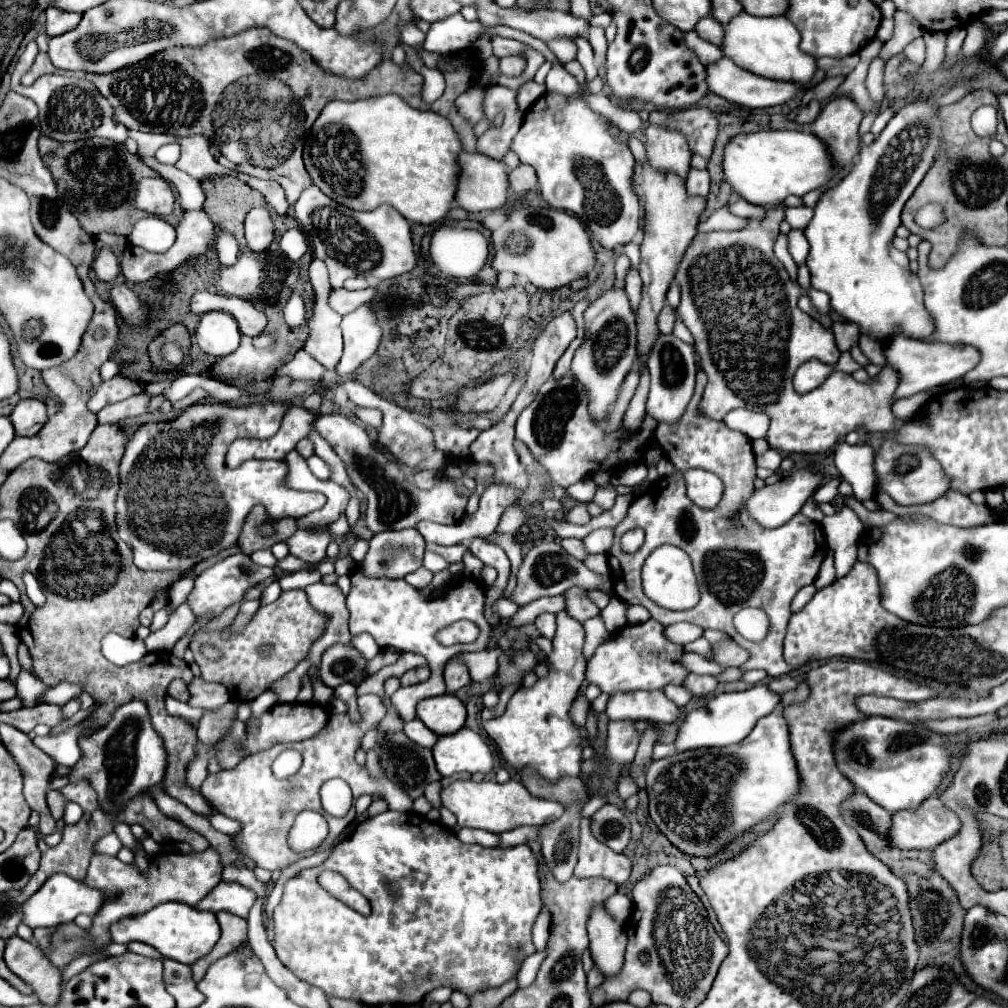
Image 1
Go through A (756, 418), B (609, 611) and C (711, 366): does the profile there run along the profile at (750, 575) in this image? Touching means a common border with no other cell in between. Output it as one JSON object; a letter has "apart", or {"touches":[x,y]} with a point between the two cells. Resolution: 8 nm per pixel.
{"A":{"touches":[736,430]},"B":{"touches":[620,598]},"C":{"touches":[701,399]}}

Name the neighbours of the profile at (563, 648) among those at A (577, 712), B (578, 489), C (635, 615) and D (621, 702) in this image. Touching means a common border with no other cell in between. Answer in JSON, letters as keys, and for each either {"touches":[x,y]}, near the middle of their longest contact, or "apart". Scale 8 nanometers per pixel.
{"A":{"touches":[571,707]},"B":"apart","C":"apart","D":"apart"}

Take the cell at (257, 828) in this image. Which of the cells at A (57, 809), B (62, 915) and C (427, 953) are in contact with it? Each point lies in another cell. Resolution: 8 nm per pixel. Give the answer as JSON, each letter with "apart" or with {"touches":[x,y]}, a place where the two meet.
{"A":"apart","B":"apart","C":{"touches":[400,810]}}

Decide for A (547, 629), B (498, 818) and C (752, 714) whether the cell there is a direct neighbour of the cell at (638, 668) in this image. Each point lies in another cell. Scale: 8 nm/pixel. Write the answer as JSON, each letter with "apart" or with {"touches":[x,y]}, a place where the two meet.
{"A":"apart","B":"apart","C":"apart"}

